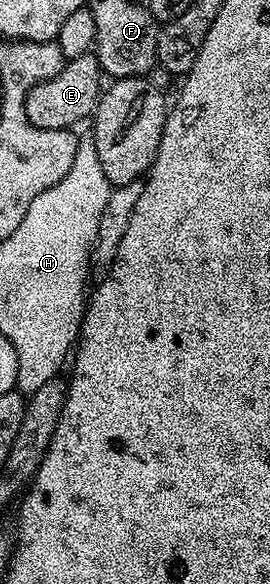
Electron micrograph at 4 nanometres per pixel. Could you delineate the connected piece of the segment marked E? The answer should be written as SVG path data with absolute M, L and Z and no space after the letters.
M89 51L65 60L62 71L45 81L39 81L24 101L26 119L39 129L72 129L79 121L87 122L96 112L96 102L102 92L102 70L95 52Z

